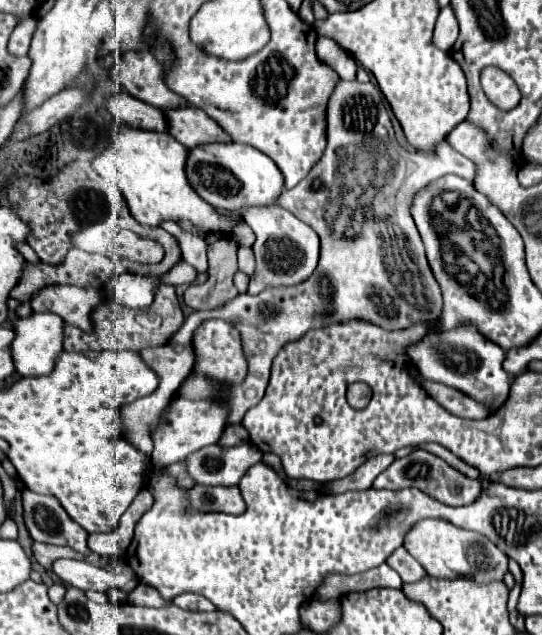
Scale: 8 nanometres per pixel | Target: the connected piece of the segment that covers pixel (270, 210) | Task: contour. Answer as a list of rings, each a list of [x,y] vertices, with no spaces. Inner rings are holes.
[[[282,206],[248,208],[244,212],[244,218],[246,218],[246,224],[256,234],[256,244],[252,248],[256,254],[256,270],[250,276],[248,294],[258,294],[262,290],[276,288],[278,280],[294,280],[294,286],[296,286],[310,278],[310,274],[318,266],[320,240],[318,240],[318,234],[308,224],[298,220],[294,214],[290,214]]]

